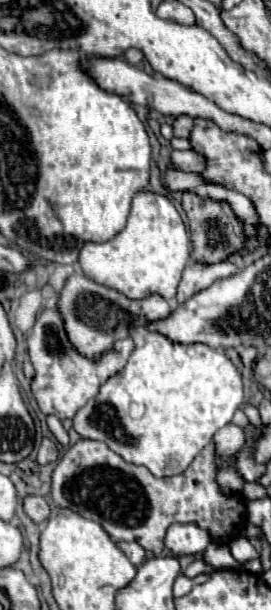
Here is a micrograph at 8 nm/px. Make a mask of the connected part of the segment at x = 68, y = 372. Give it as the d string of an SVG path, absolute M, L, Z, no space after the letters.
M56 308L52 310L44 310L34 328L26 334L28 338L28 352L30 352L30 362L36 370L36 376L32 380L32 394L40 406L40 410L44 414L54 414L58 416L60 420L64 418L74 418L74 414L90 400L98 394L100 386L116 372L120 372L132 350L134 350L134 340L132 338L126 338L126 340L118 340L114 344L114 348L100 358L100 362L92 362L84 356L80 356L68 336L66 336L66 330L64 330L64 324L62 324L62 318L58 314Z

